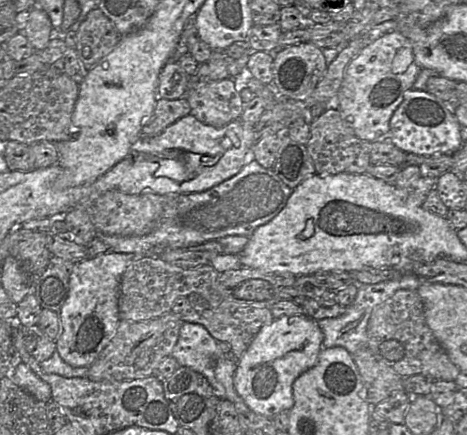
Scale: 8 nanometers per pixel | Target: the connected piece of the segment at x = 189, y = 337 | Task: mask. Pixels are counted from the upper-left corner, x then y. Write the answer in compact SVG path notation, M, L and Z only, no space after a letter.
M184 322L171 357L174 357L181 367L188 367L205 376L217 395L226 399L225 389L217 381L214 372L216 361L225 357L217 343L204 326Z

